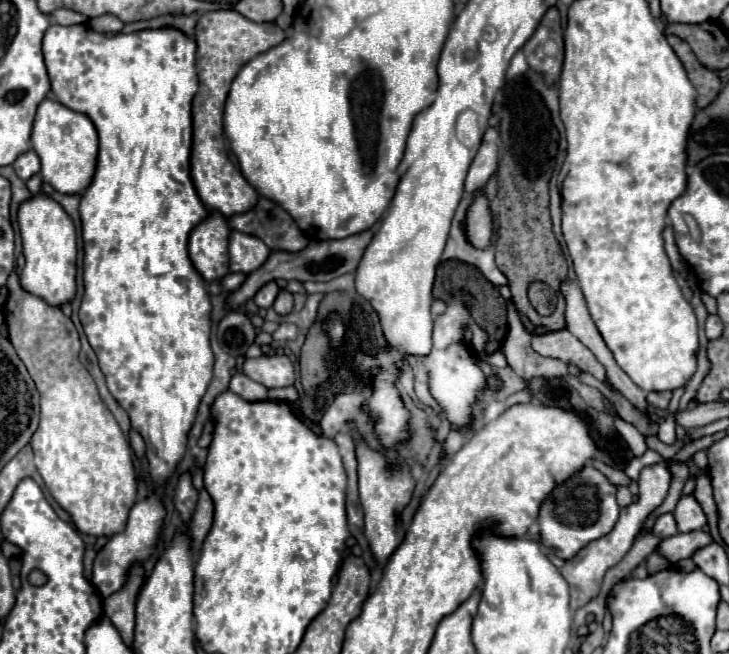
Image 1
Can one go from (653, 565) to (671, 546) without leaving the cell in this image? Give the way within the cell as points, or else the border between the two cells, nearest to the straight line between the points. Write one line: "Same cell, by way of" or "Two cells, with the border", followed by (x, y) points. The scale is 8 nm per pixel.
Two cells, with the border (656, 550), (664, 559), (667, 559), (673, 566)

